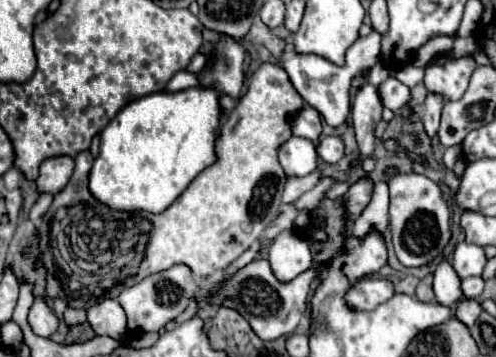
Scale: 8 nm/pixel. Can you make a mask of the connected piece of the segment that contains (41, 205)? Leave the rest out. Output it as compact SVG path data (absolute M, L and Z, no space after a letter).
M43 193L43 195L37 199L37 203L31 207L31 211L29 211L29 219L31 219L35 225L41 223L41 217L43 217L43 213L49 209L51 201L53 201L51 193Z

